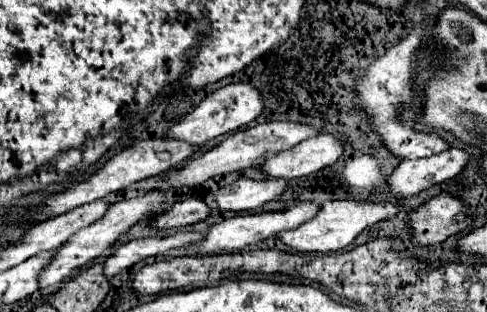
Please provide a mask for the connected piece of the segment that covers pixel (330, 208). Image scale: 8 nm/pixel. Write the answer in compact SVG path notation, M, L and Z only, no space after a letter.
M334 199L334 201L326 201L322 205L322 211L312 221L304 223L302 227L298 227L294 231L282 233L280 239L288 247L292 247L296 251L302 251L302 253L332 253L332 251L346 249L366 227L372 227L378 221L390 219L390 217L398 215L400 211L404 211L404 205L400 205L398 201L374 203L374 201Z

